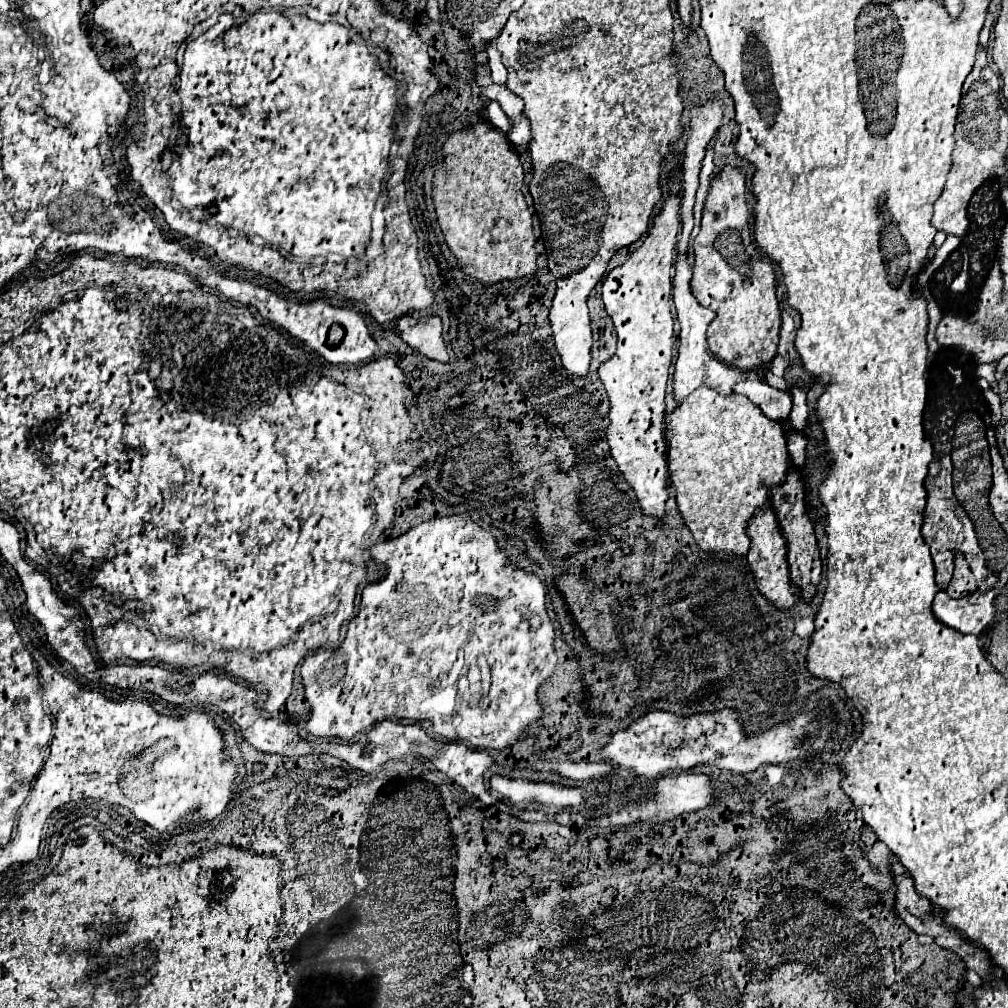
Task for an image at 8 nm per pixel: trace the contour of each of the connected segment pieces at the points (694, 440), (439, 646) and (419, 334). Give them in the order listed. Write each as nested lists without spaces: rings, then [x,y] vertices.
[[[700,387],[690,393],[670,415],[670,427],[666,431],[668,439],[668,473],[676,489],[678,511],[692,531],[696,543],[704,551],[724,551],[730,555],[746,555],[750,539],[744,533],[748,519],[756,507],[768,503],[768,487],[784,481],[790,455],[786,451],[784,425],[780,421],[768,419],[760,407],[744,395],[730,393],[720,395],[714,389]]]
[[[468,513],[432,517],[432,519],[412,527],[410,531],[406,531],[404,535],[400,535],[396,539],[376,543],[370,549],[370,555],[378,563],[384,563],[388,567],[384,579],[364,587],[360,611],[348,623],[346,639],[336,649],[320,649],[318,653],[310,655],[304,661],[302,669],[300,669],[306,701],[310,705],[310,715],[304,723],[304,729],[310,735],[320,737],[320,739],[332,737],[332,739],[338,739],[338,741],[352,741],[354,735],[370,731],[378,721],[384,721],[384,719],[394,719],[394,721],[414,719],[414,721],[432,721],[434,735],[444,737],[444,739],[452,739],[452,741],[462,739],[468,747],[474,747],[474,749],[506,751],[508,747],[512,747],[512,743],[520,733],[529,724],[535,723],[542,717],[543,710],[540,703],[538,703],[538,687],[544,685],[552,677],[556,661],[558,661],[556,651],[554,651],[556,631],[554,631],[554,623],[550,621],[550,617],[546,613],[546,601],[544,601],[546,593],[544,593],[544,583],[540,581],[540,577],[536,573],[520,569],[508,557],[508,551],[498,545],[494,535],[490,531],[484,531],[476,521],[472,521],[472,517]]]
[[[436,315],[428,317],[402,317],[398,321],[400,337],[424,357],[448,363],[448,351],[442,339],[442,321]]]

